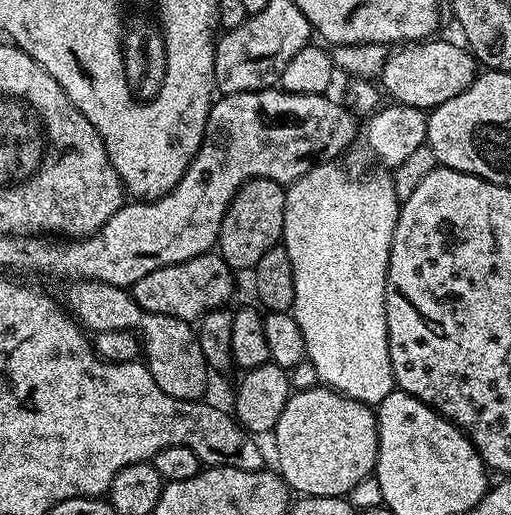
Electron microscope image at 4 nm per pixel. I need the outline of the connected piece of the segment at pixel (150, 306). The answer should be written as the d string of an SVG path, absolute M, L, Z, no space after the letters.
M210 251L195 259L159 267L151 275L143 275L131 286L131 296L146 313L162 313L175 319L196 322L204 313L222 308L233 293L234 270L221 258L220 252Z

